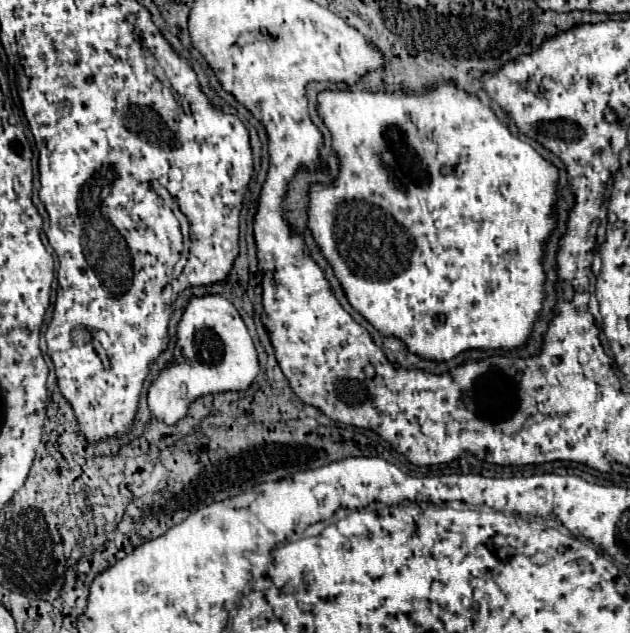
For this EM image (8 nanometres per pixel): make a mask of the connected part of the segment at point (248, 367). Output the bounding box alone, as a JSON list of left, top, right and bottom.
[148,296,258,426]

